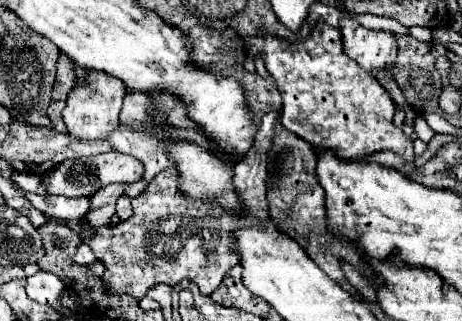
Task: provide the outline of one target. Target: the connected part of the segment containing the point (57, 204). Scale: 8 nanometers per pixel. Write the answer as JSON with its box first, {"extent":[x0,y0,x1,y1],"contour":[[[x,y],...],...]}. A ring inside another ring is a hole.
{"extent":[26,169,238,299],"contour":[[[164,169],[162,173],[158,173],[148,189],[140,195],[132,199],[132,207],[134,207],[134,215],[128,221],[122,221],[118,225],[102,225],[102,227],[92,229],[94,237],[88,237],[82,227],[86,223],[86,213],[89,209],[89,199],[87,197],[78,197],[76,199],[70,197],[56,197],[56,195],[34,195],[34,193],[26,193],[26,199],[32,203],[34,209],[42,211],[46,217],[54,219],[60,225],[66,225],[70,231],[78,233],[82,237],[82,243],[90,245],[90,249],[94,251],[96,259],[106,267],[102,279],[102,285],[106,291],[110,293],[128,293],[136,299],[144,299],[148,289],[158,285],[158,283],[166,283],[170,287],[178,285],[182,279],[194,281],[200,289],[200,293],[210,295],[212,291],[218,289],[222,277],[228,273],[228,269],[232,269],[238,263],[236,253],[230,253],[230,231],[234,229],[232,217],[224,217],[220,213],[220,209],[216,209],[216,205],[204,205],[202,201],[188,201],[186,197],[180,197],[180,193],[176,193],[176,169]]]}

